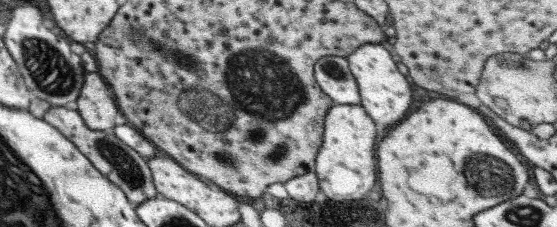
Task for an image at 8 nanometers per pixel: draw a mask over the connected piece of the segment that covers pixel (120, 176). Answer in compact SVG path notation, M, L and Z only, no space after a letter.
M50 106L43 114L42 119L53 126L64 138L71 141L107 180L123 191L133 206L137 206L148 198L159 196L152 183L150 170L146 165L147 158L118 140L112 130L89 130L77 110L69 106Z

